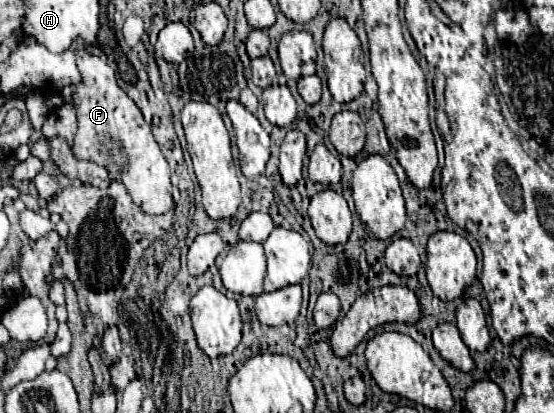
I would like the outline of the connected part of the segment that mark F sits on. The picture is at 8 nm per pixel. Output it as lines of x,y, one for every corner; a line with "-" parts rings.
78,37
72,44
76,52
76,64
82,74
82,80
64,90
66,102
72,102
76,108
78,132
74,138
74,154
80,160
94,160
104,166
112,180
120,178
128,188
132,200
146,214
164,214
172,210
172,184
170,184
170,166
156,144
150,126
146,124
138,106
130,96
116,84
114,70
98,56
88,54
83,40

